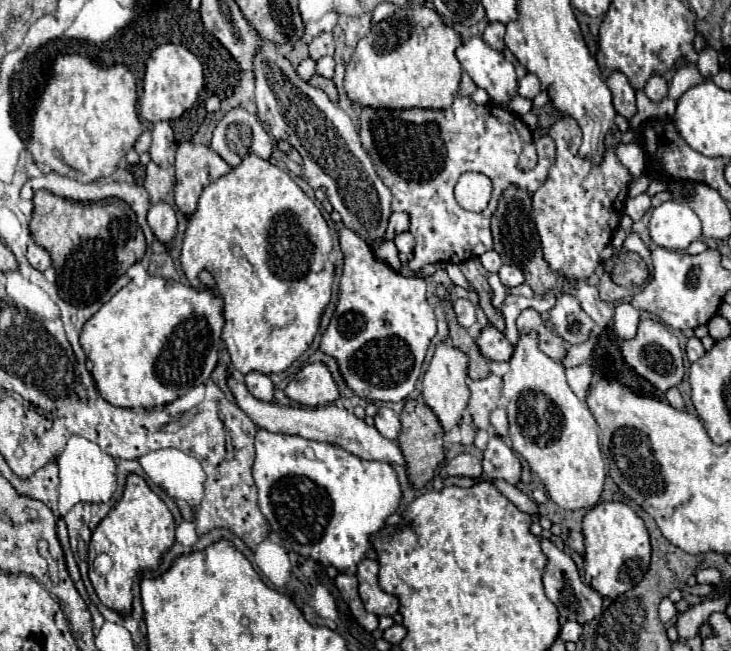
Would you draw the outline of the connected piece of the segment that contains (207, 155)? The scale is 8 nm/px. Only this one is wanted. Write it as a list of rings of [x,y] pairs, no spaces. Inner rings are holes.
[[[182,142],[176,152],[176,186],[174,200],[178,210],[188,218],[196,206],[200,192],[232,168],[208,146]]]

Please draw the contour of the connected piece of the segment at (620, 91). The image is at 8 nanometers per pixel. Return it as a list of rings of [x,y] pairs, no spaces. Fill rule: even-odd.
[[[612,72],[606,80],[612,92],[612,104],[620,116],[630,120],[636,114],[636,94],[622,72]]]

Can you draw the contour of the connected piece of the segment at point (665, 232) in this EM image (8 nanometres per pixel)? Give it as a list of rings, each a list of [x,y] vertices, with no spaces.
[[[664,202],[654,208],[650,220],[652,242],[668,250],[684,250],[690,242],[702,236],[698,216],[690,206],[680,202]]]

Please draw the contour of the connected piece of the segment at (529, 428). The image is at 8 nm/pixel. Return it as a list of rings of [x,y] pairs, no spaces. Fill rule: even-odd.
[[[522,334],[514,354],[510,358],[510,370],[504,376],[504,390],[506,410],[510,420],[510,440],[512,448],[530,464],[532,472],[544,482],[550,498],[564,510],[590,510],[602,492],[604,486],[604,462],[602,452],[598,446],[598,424],[588,410],[588,406],[570,390],[564,374],[564,366],[554,362],[546,354],[538,350],[538,336],[536,334]]]

